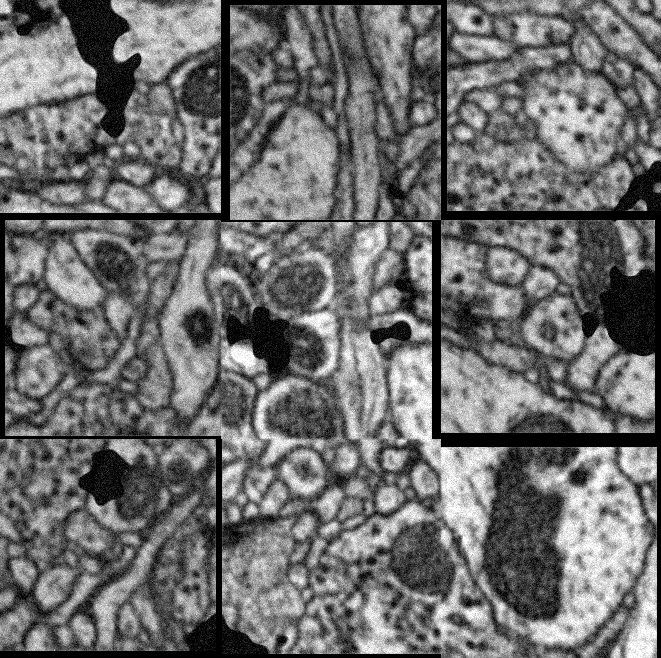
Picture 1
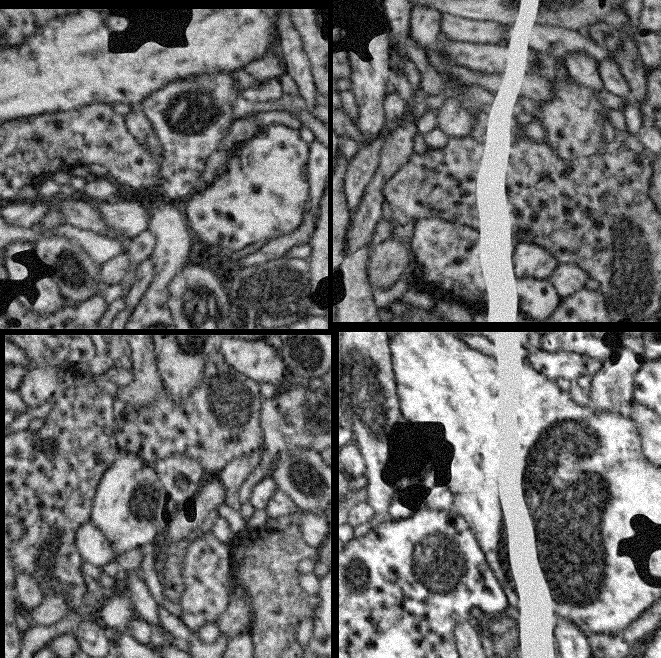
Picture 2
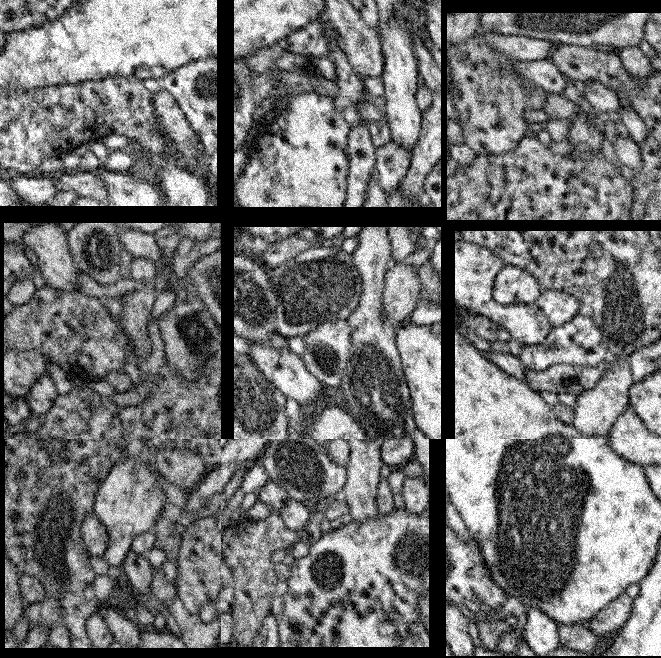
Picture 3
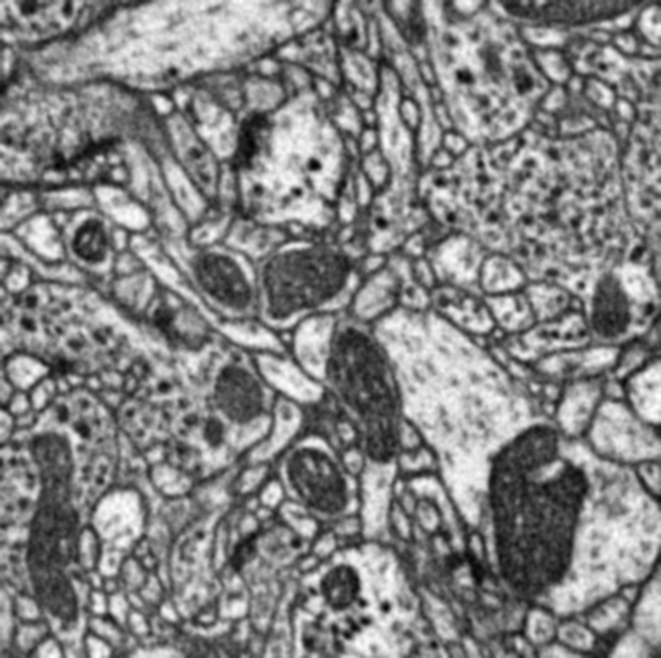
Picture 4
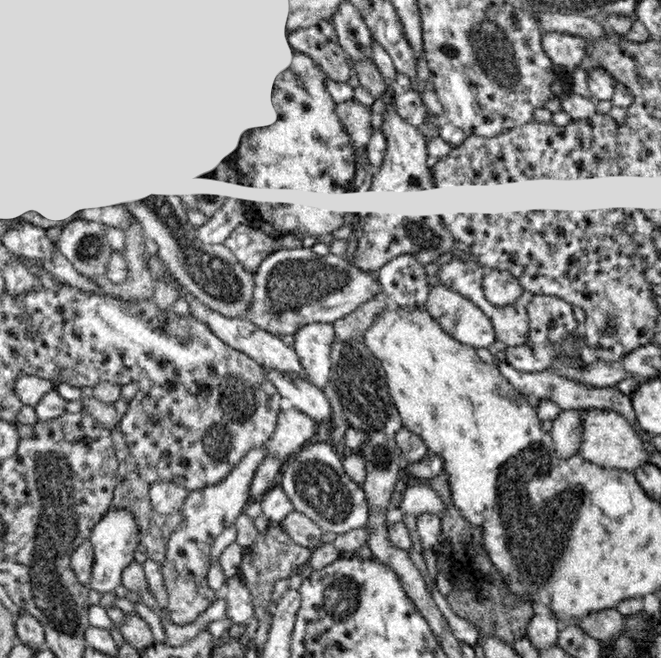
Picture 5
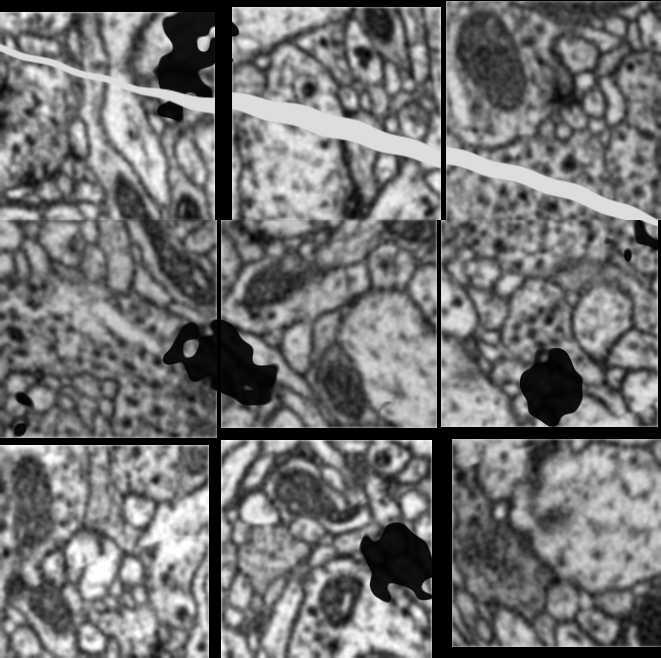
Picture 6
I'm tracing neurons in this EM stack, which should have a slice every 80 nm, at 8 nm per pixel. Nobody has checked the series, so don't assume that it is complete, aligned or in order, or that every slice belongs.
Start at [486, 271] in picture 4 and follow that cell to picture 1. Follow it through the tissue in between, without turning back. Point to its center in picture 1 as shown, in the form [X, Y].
[504, 266]

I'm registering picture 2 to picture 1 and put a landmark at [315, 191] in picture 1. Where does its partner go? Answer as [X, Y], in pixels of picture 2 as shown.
[283, 200]

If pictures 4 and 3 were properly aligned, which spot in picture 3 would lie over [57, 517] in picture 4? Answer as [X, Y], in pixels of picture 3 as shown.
[62, 506]

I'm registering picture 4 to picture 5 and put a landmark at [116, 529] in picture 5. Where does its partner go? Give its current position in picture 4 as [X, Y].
[115, 517]

